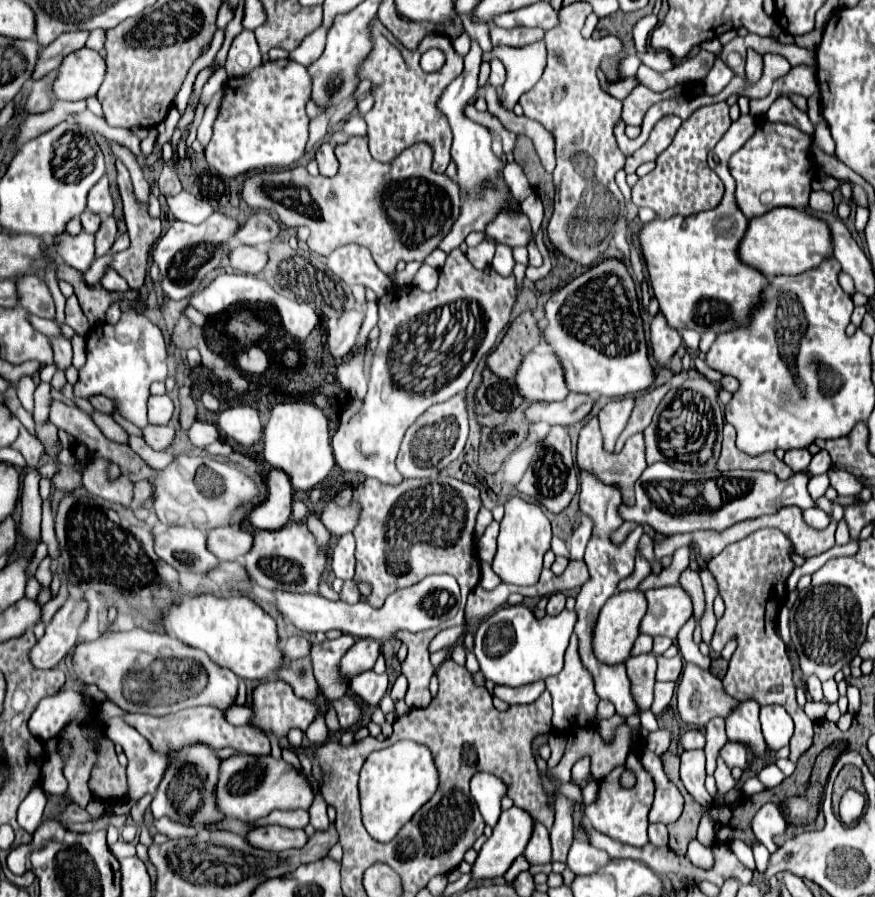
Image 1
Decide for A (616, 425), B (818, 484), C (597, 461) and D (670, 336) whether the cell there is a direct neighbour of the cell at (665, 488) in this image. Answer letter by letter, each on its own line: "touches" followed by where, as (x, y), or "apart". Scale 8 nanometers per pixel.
A: apart
B: touches (808, 490)
C: touches (633, 488)
D: apart

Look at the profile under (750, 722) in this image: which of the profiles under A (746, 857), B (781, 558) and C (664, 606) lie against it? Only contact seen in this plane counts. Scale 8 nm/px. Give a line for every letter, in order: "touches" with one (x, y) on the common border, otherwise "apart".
A: apart
B: touches (751, 699)
C: apart

